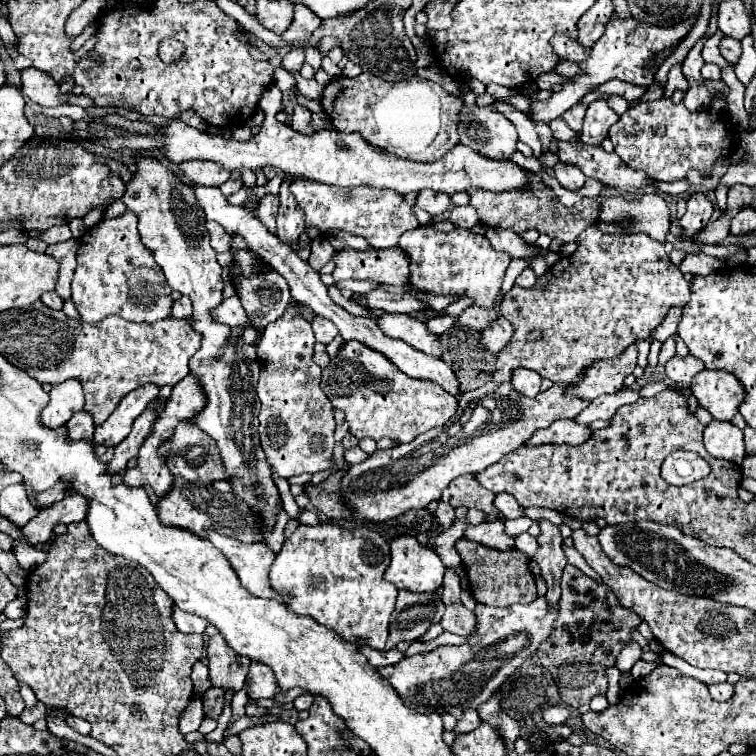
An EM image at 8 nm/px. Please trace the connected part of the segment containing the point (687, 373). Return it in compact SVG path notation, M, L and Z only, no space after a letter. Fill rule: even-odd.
M673 356L667 364L665 364L665 372L667 376L679 386L679 388L689 388L695 374L699 374L703 370L703 362L699 362L699 358L695 356L687 356L687 358L677 358Z

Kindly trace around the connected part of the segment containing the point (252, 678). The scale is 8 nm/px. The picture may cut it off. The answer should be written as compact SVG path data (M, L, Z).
M251 662L247 682L249 682L249 698L253 698L253 700L273 698L275 692L279 690L271 670L267 670L267 666L263 666L259 662Z

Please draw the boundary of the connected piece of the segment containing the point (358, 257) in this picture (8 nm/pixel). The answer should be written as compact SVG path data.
M387 248L387 250L369 250L369 252L357 252L357 250L341 250L333 256L337 262L337 268L333 272L335 282L353 278L353 280L373 280L379 284L403 286L409 283L409 257L401 248Z

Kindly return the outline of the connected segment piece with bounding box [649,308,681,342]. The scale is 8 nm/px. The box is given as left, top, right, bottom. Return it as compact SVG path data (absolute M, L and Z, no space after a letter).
M675 308L675 310L669 310L669 314L667 314L667 318L651 332L651 336L649 336L649 342L651 340L659 340L659 342L665 342L671 334L675 334L675 330L677 330L677 322L679 322L679 318L681 318L681 308Z

